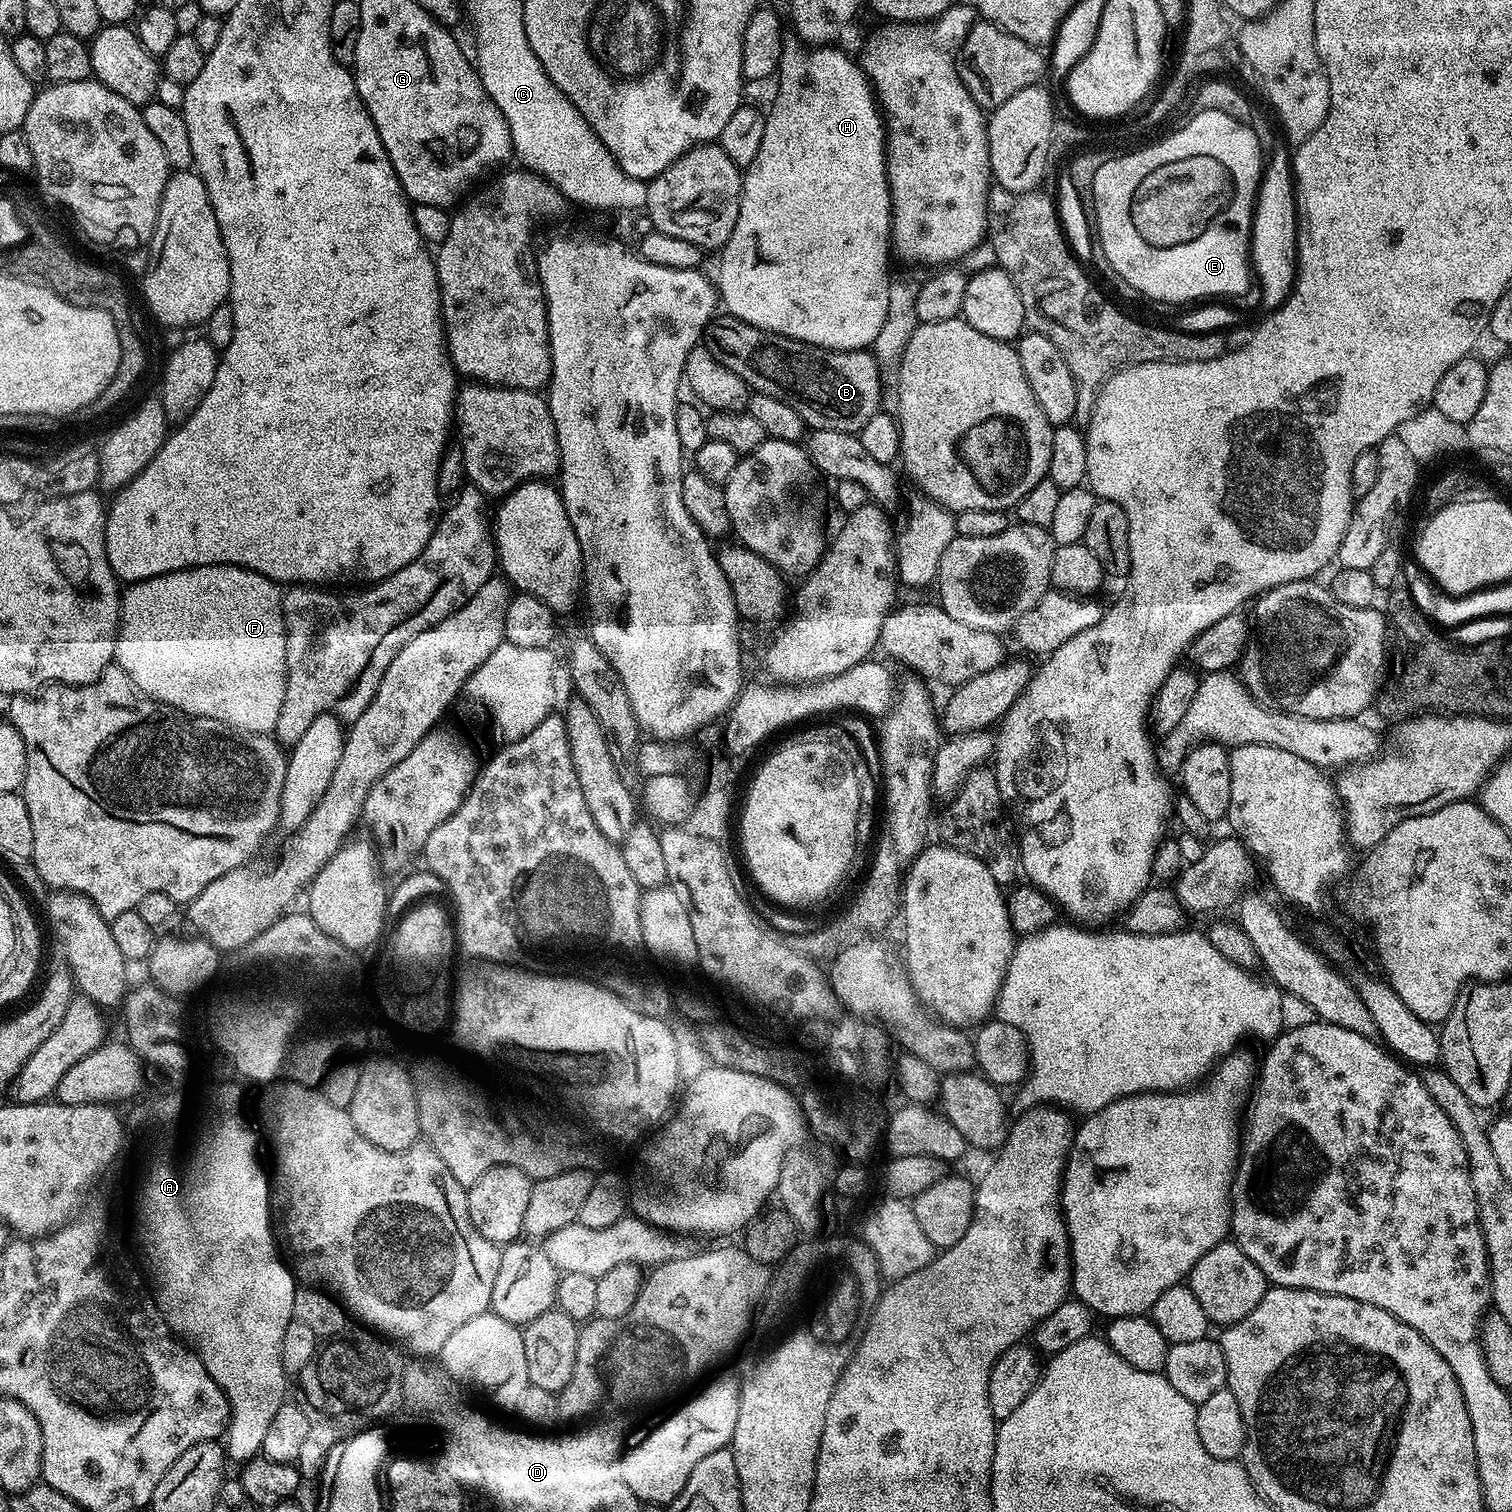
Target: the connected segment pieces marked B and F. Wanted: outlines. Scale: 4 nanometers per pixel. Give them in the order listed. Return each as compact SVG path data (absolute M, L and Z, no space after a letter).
M720 314L708 325L706 333L708 349L722 362L748 383L752 392L770 394L770 398L778 398L778 402L786 402L790 410L794 410L804 419L809 429L836 430L859 434L862 426L870 422L882 411L880 395L884 392L884 384L880 381L882 367L871 351L859 348L849 352L836 352L832 348L819 348L817 344L807 344L795 340L792 336L769 334L756 327L755 324L742 322L737 316Z
M211 564L197 568L183 568L182 570L174 570L170 574L129 583L123 589L120 597L120 627L116 633L115 663L119 664L122 670L126 670L126 674L134 682L136 689L149 696L151 700L169 704L191 716L214 718L218 722L228 725L229 728L241 732L271 733L276 727L278 714L282 710L282 702L286 694L286 674L288 673L286 666L286 638L288 635L284 629L281 595L281 585L276 581L249 568L239 568L233 564Z

